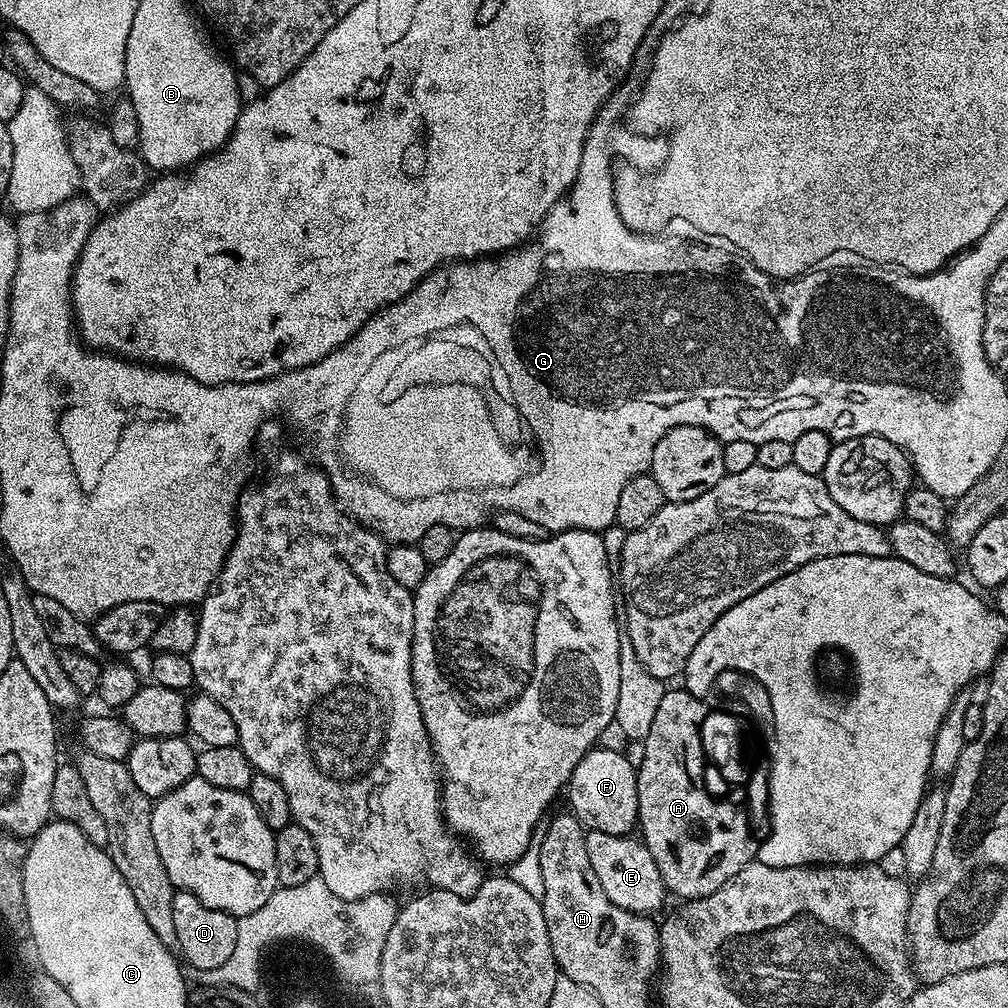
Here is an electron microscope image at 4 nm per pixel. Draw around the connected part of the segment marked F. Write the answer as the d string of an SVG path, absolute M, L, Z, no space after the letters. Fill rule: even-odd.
M593 747L574 766L572 776L566 785L571 815L575 816L585 829L615 836L629 835L638 824L638 786L636 768L627 760L624 752Z

